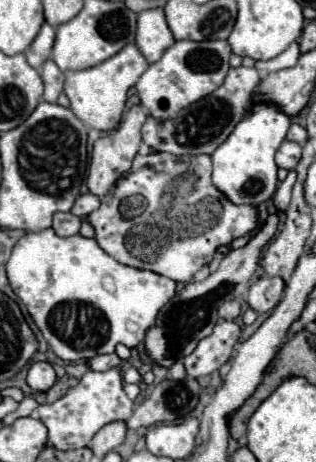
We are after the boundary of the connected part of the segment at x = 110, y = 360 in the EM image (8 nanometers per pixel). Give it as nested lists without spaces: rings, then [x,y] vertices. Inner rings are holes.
[[[107,354],[107,356],[99,356],[99,358],[89,360],[89,366],[95,372],[103,372],[103,370],[109,370],[109,368],[115,368],[115,366],[121,366],[121,364],[123,362],[117,354]]]

